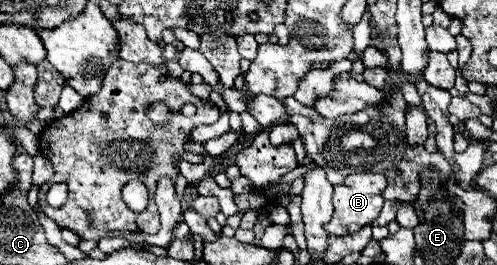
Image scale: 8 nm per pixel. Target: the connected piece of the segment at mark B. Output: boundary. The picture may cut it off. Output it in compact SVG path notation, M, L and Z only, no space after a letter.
M363 172L347 176L343 184L335 186L335 214L327 224L327 232L345 236L371 224L383 208L385 198L381 192L385 186L385 174Z

